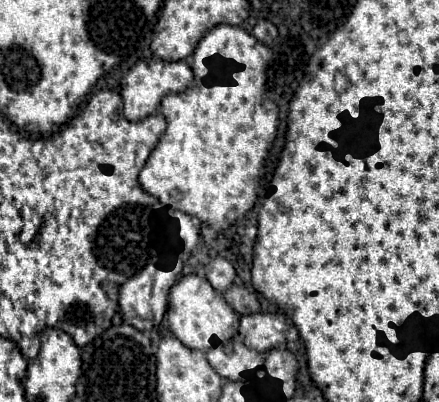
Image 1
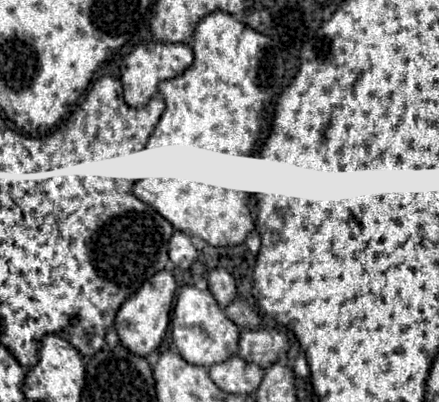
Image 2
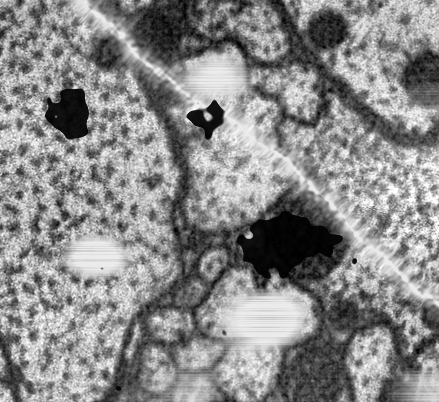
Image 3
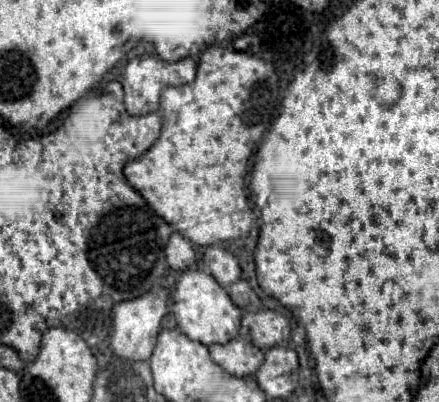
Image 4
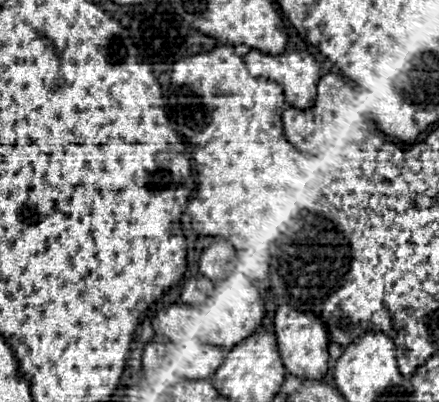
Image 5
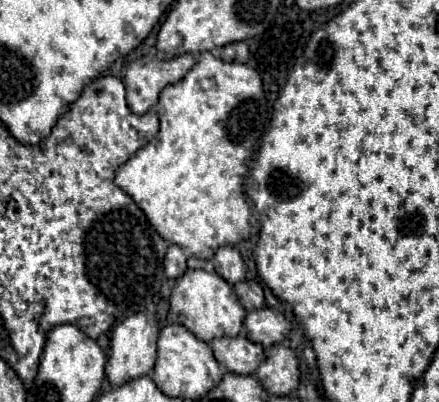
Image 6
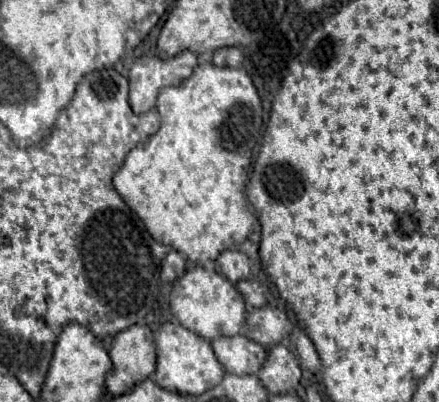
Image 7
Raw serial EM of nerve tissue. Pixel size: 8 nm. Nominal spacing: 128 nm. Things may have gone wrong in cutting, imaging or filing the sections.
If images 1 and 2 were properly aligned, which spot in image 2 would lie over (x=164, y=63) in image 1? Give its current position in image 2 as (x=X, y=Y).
(x=163, y=46)

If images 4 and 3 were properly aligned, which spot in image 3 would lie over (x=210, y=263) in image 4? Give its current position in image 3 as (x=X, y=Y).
(x=223, y=258)

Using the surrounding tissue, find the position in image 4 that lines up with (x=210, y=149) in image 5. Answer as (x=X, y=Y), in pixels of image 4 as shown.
(x=231, y=154)

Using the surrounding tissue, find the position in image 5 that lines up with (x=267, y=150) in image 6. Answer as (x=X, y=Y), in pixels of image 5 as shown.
(x=174, y=145)

